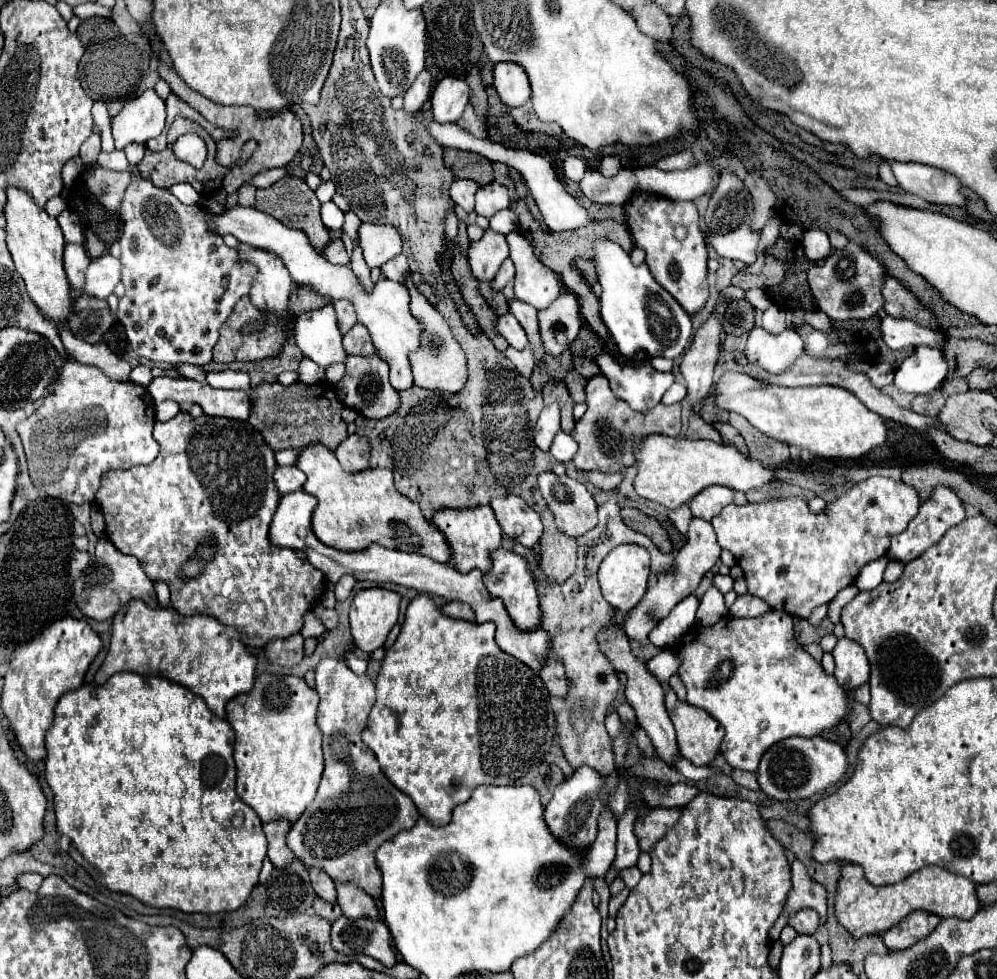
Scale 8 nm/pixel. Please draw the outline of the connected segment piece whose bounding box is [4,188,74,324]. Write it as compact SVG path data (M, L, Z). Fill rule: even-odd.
M6 188L6 242L16 264L18 274L26 282L26 292L34 304L52 320L66 322L74 300L70 298L70 284L62 266L64 236L56 222L42 208L34 204L34 198L22 188Z

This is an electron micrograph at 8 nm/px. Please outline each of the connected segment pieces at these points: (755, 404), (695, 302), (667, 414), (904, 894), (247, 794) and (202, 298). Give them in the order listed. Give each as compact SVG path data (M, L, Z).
M728 370L722 374L714 394L718 408L738 412L770 438L808 448L814 456L822 458L858 458L882 446L888 436L884 418L870 412L852 392L838 386L784 388Z
M638 194L626 204L626 224L636 238L636 246L646 250L646 264L656 282L674 296L688 316L698 314L708 300L708 248L698 228L694 202L674 202L662 196Z
M596 374L588 378L586 384L586 414L576 422L574 440L578 442L578 452L574 456L576 470L582 472L620 472L628 466L634 466L634 444L632 440L640 440L650 434L678 436L680 434L680 412L682 404L658 404L648 412L634 412L624 400L618 400L608 386L604 374Z
M844 864L838 890L836 890L834 908L836 908L838 922L854 938L862 938L868 934L882 934L890 930L914 910L924 910L940 918L946 918L946 916L972 918L980 910L980 902L976 898L974 888L976 884L972 880L966 880L964 876L948 872L940 866L926 866L910 874L904 882L892 884L892 886L874 886L864 878L862 868L858 868L856 864Z
M264 672L256 676L256 684L250 692L238 694L226 704L226 718L236 734L236 742L234 742L234 760L238 768L236 792L248 806L256 810L262 822L280 820L280 818L288 822L296 822L300 814L308 808L310 800L314 800L316 796L324 772L322 734L316 724L318 702L320 702L318 694L306 686L304 678Z
M134 172L132 176L132 182L130 186L126 188L126 194L124 194L124 200L122 200L122 206L120 206L120 222L122 222L122 234L120 234L120 248L122 248L122 254L120 254L120 264L122 264L122 284L126 288L124 296L120 298L120 308L118 308L118 320L122 322L124 330L126 330L126 336L134 348L134 352L146 360L152 360L152 362L162 362L162 364L178 364L178 362L190 362L190 364L198 364L198 366L206 366L212 362L212 348L218 340L218 330L220 326L226 322L226 318L230 316L230 312L234 310L234 304L246 296L250 292L250 284L252 284L252 278L254 278L254 272L256 268L250 266L250 264L240 264L236 260L236 250L234 248L228 248L224 244L224 240L220 236L214 236L210 234L208 230L208 218L206 214L210 214L206 208L202 208L200 204L194 204L194 206L184 206L180 204L172 194L170 190L162 190L162 188L156 188L154 184L150 184L150 180L144 180L138 172Z

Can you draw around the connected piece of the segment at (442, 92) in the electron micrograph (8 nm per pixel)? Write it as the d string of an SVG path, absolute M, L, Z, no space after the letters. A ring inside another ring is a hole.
M446 76L432 92L434 120L440 124L456 122L468 104L468 84L462 78Z

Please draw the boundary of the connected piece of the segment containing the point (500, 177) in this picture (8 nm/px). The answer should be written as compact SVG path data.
M498 162L494 164L494 180L504 184L506 188L514 188L514 184L512 184L512 180L508 176L508 166L506 164L498 164Z

